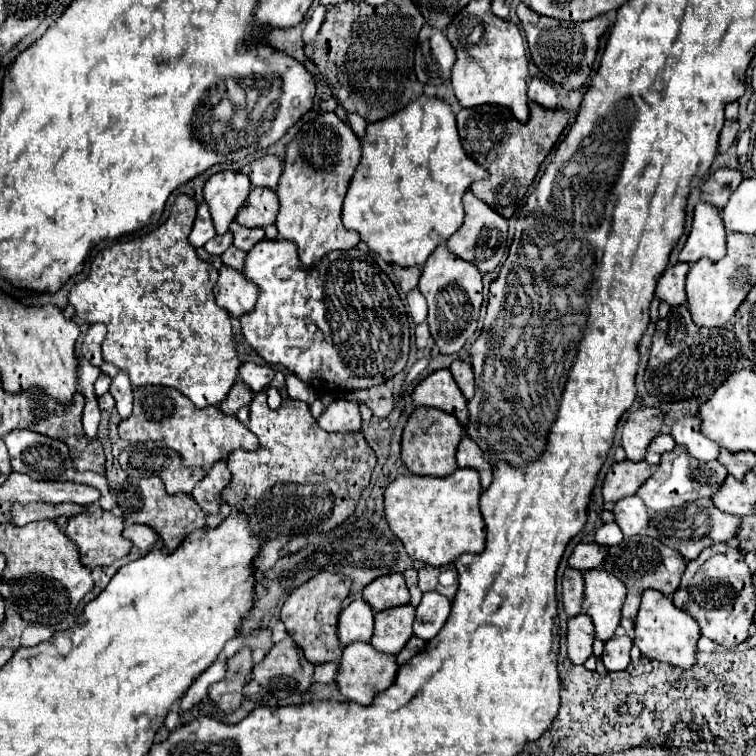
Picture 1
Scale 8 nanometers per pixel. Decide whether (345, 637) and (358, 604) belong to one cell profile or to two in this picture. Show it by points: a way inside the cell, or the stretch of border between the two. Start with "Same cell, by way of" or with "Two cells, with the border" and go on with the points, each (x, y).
Same cell, by way of (347, 621)

